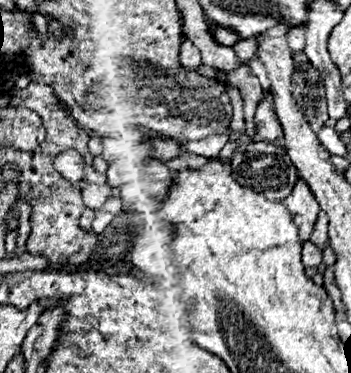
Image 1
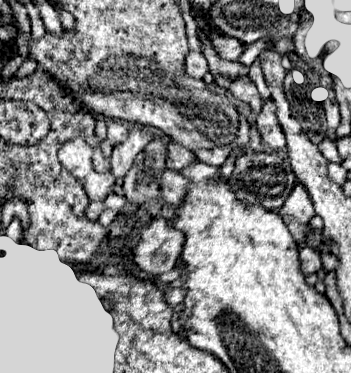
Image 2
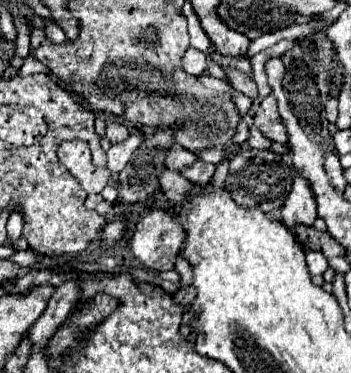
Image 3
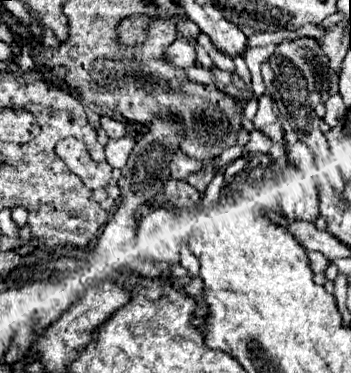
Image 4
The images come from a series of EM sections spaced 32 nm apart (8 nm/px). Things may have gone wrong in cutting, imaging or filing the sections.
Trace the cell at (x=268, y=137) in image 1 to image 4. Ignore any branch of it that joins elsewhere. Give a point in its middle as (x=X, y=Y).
(x=266, y=119)

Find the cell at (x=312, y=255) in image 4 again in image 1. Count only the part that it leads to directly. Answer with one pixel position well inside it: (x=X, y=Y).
(x=311, y=257)

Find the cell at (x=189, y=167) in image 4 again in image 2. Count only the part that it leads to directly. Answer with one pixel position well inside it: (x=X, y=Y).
(x=179, y=158)

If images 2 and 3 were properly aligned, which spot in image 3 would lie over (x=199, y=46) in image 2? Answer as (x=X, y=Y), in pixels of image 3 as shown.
(x=200, y=42)

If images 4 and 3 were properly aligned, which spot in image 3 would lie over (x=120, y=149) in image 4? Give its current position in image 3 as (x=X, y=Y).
(x=121, y=151)

